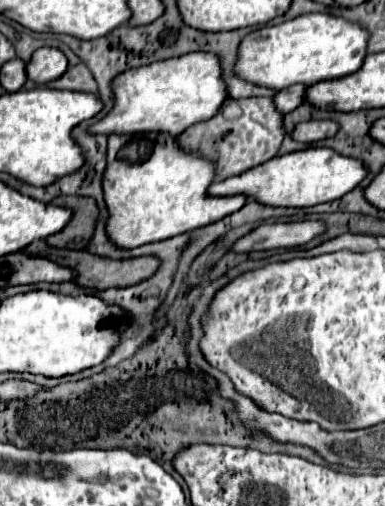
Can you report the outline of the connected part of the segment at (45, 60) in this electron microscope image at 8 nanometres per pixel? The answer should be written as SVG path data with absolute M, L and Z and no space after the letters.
M42 47L42 49L34 51L32 61L30 61L30 69L26 67L26 73L28 73L30 81L44 85L48 81L62 77L66 73L66 69L68 69L68 59L60 49Z

